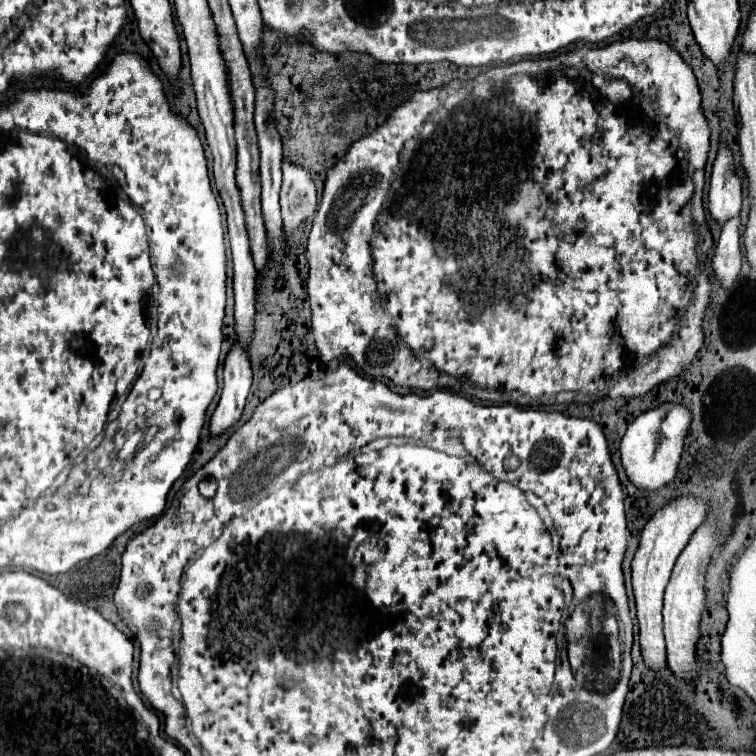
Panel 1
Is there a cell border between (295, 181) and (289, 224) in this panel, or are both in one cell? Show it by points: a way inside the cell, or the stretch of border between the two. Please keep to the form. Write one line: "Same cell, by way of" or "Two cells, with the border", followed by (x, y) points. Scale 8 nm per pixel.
Same cell, by way of (291, 222)

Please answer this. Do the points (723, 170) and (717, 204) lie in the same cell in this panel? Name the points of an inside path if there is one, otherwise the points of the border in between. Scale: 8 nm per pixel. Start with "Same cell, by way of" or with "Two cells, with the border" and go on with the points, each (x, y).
Same cell, by way of (718, 194)

